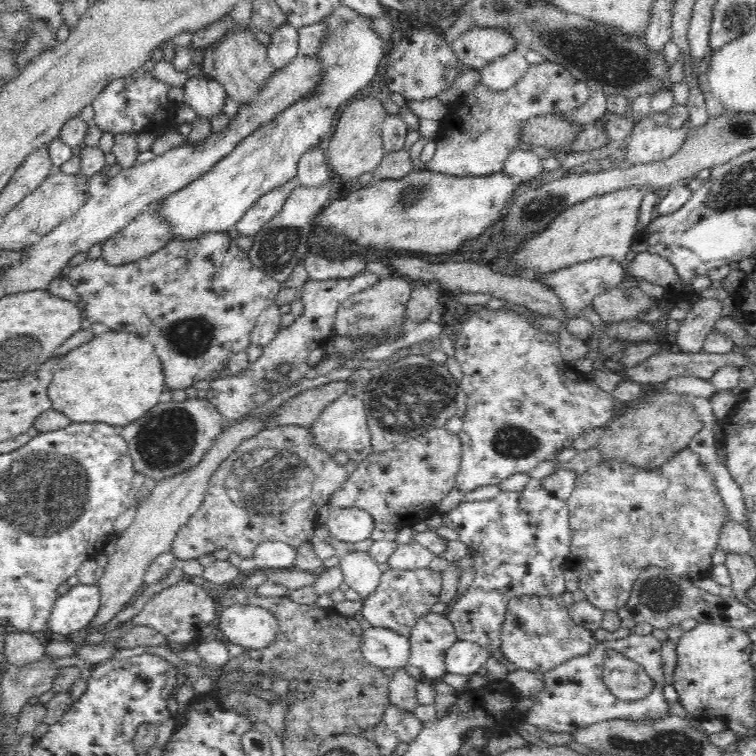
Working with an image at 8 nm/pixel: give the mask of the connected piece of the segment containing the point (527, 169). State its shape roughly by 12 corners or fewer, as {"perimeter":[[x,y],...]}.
{"perimeter":[[516,149],[502,171],[517,185],[544,174],[541,158]]}

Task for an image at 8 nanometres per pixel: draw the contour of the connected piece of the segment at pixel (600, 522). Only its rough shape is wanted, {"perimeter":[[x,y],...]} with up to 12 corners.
{"perimeter":[[686,447],[610,459],[568,498],[565,567],[596,608],[648,566],[708,576],[728,508]]}

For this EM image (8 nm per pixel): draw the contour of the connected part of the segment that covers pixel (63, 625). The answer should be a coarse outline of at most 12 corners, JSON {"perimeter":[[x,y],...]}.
{"perimeter":[[79,583],[53,604],[47,632],[78,635],[99,608],[99,585]]}

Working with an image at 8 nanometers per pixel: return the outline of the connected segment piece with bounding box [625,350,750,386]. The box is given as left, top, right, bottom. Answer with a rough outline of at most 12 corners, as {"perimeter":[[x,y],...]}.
{"perimeter":[[744,353],[652,354],[626,378],[660,386],[675,376],[710,379],[722,366],[749,366]]}

